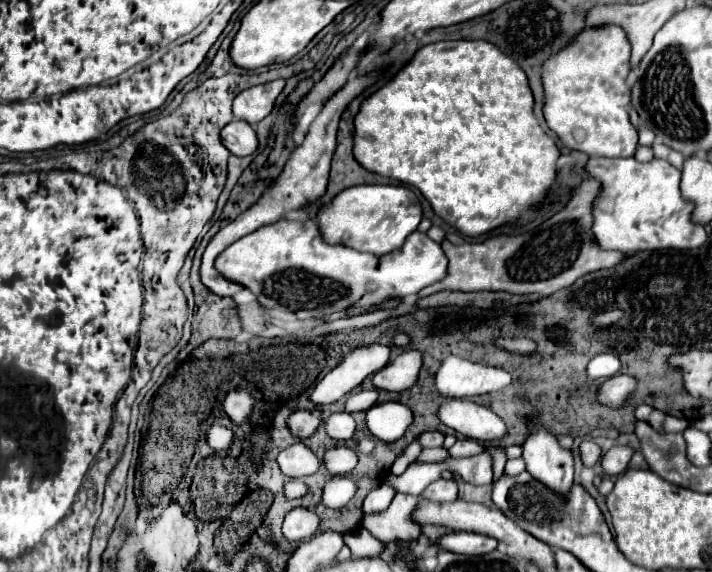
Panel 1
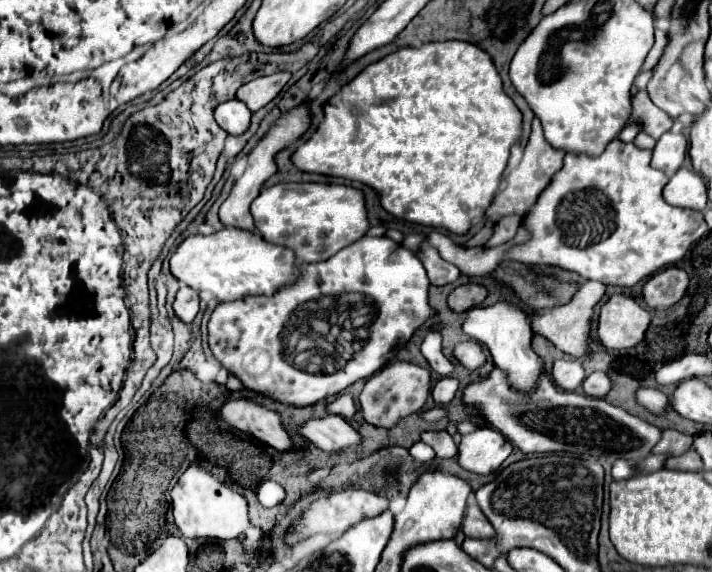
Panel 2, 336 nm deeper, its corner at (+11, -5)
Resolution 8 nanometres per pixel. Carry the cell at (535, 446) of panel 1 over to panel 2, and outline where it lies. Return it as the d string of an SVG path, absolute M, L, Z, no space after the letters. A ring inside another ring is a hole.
M505 302L487 306L487 308L477 306L467 312L463 332L489 348L489 352L495 360L495 366L505 374L505 380L513 392L517 392L521 396L531 396L537 390L543 362L531 348L531 336L533 336L531 322L519 308L505 304Z

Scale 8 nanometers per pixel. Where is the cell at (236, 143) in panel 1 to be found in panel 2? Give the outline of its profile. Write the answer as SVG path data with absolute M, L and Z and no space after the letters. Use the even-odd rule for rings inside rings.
M229 100L215 108L215 120L227 134L241 136L249 130L251 112L239 100Z

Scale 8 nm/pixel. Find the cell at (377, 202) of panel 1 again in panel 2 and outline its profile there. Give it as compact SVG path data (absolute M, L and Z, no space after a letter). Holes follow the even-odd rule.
M307 182L275 184L271 188L263 188L251 204L251 214L259 234L267 242L293 248L297 260L303 264L329 260L339 250L361 240L371 228L365 194L357 188L335 184Z

